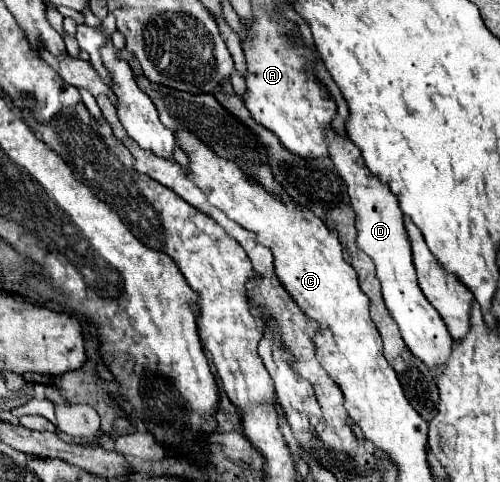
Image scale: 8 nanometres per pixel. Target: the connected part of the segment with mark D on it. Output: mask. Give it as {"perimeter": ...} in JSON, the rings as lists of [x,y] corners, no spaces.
{"perimeter":[[[330,131],[328,145],[330,145],[330,159],[334,161],[342,179],[346,181],[350,203],[356,213],[356,229],[358,229],[356,245],[366,255],[370,255],[370,259],[376,265],[376,277],[380,279],[382,285],[386,309],[398,323],[402,339],[412,351],[412,355],[418,357],[436,375],[440,371],[440,365],[444,365],[452,353],[452,337],[440,313],[436,313],[436,309],[428,303],[422,289],[418,287],[416,269],[412,263],[410,239],[404,229],[404,213],[398,205],[398,199],[390,193],[386,185],[378,181],[378,177],[370,173],[370,169],[364,165],[358,147],[352,145],[350,139]]]}

